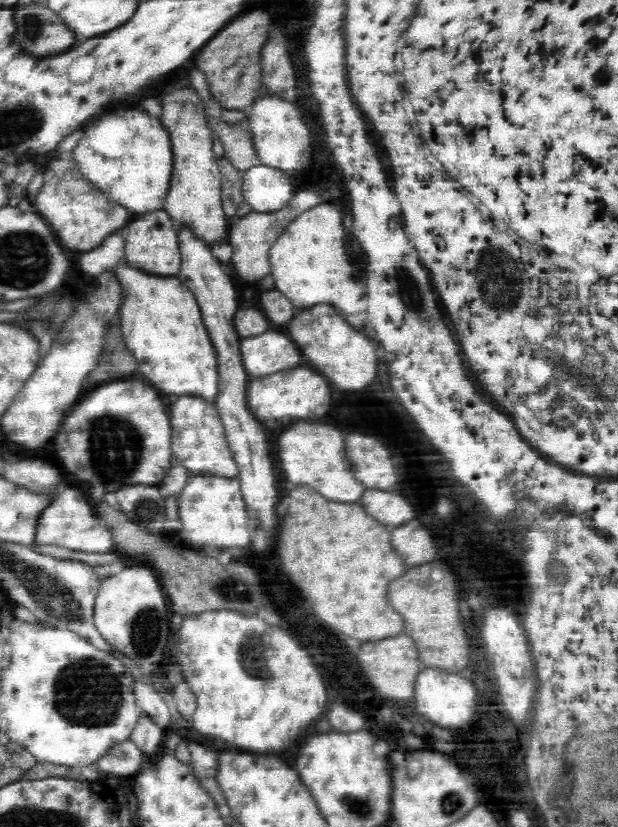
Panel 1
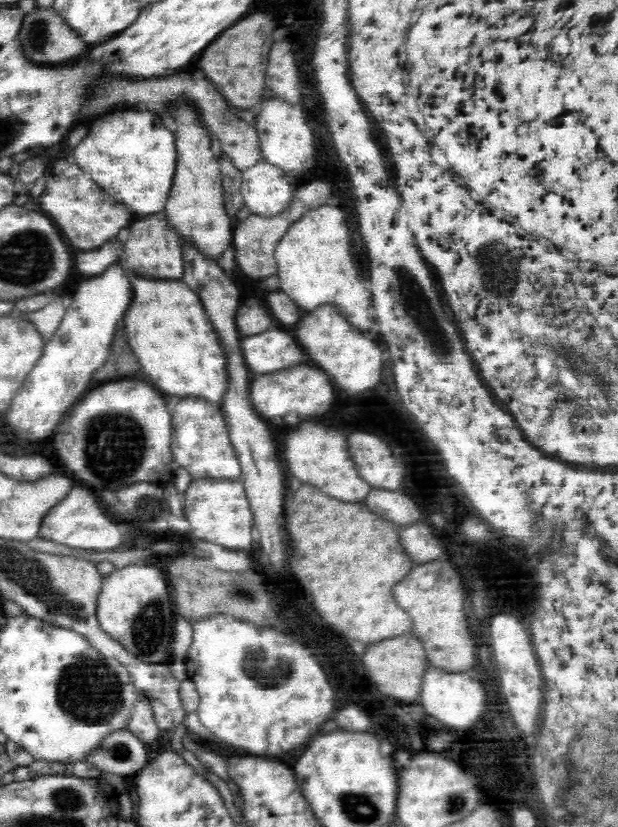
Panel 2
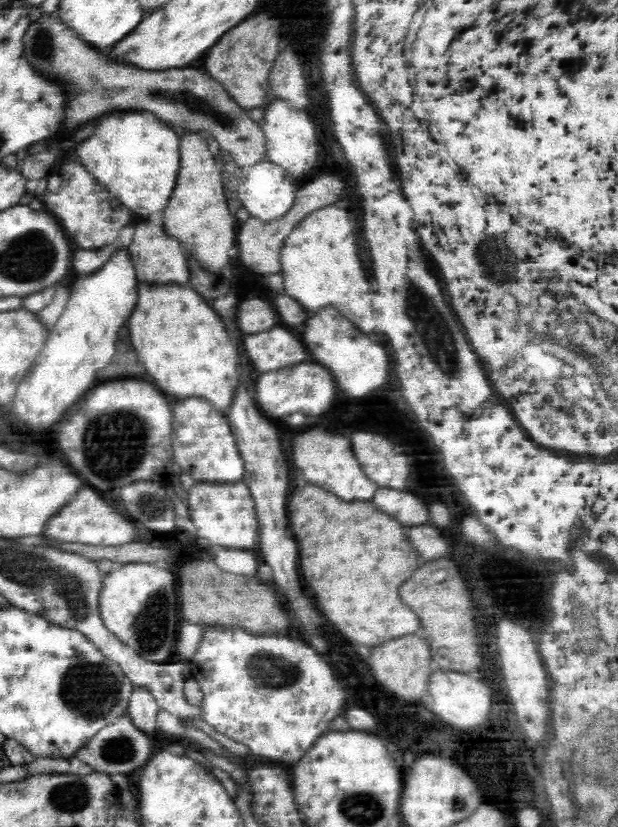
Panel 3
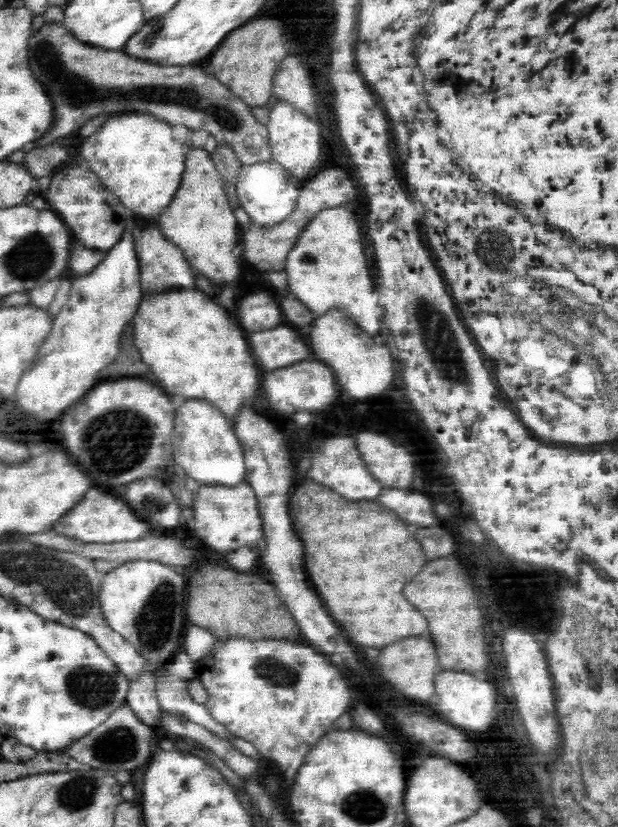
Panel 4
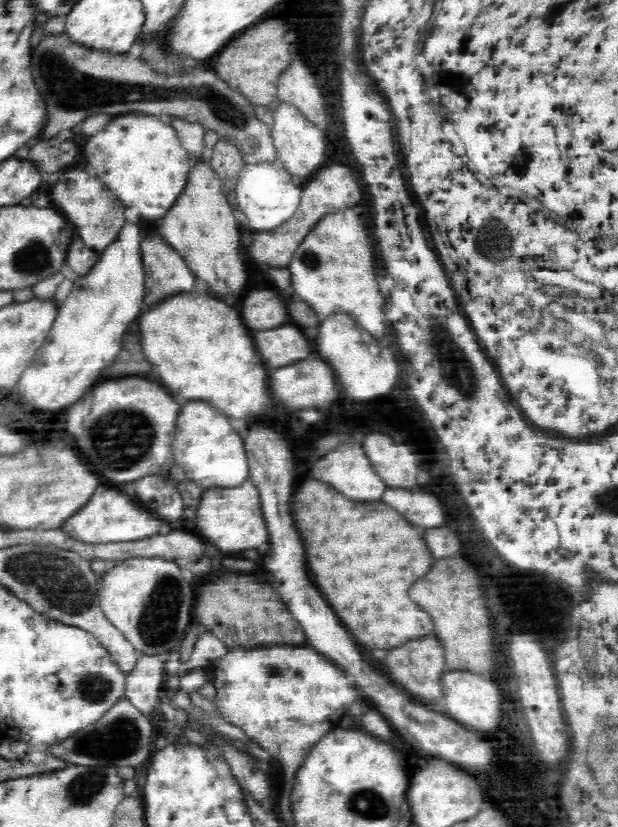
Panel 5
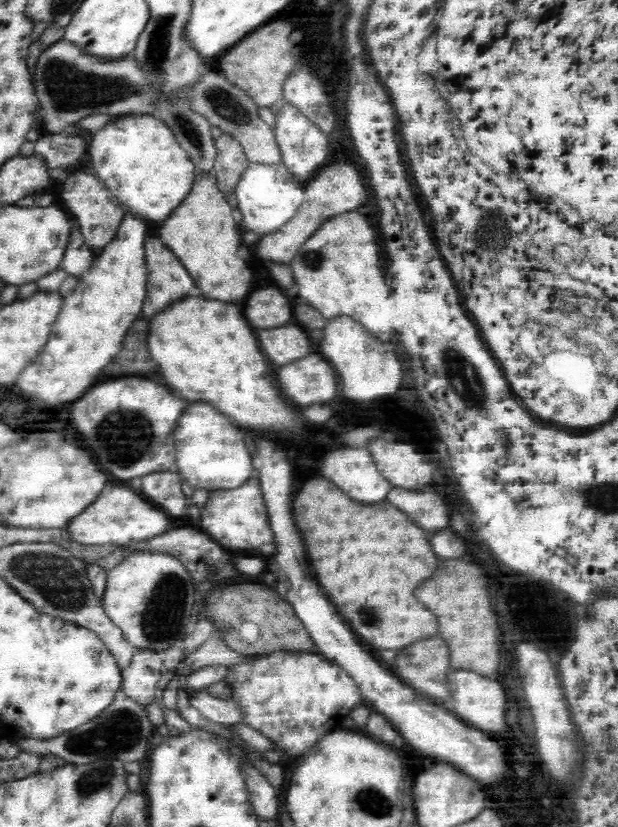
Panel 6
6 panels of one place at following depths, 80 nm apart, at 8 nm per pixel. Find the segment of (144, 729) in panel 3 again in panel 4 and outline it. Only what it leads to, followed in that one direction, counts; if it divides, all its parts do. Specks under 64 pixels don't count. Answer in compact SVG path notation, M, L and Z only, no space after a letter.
M150 669L142 671L138 679L129 681L127 706L144 725L154 727L159 722L162 710L154 691L154 673Z

